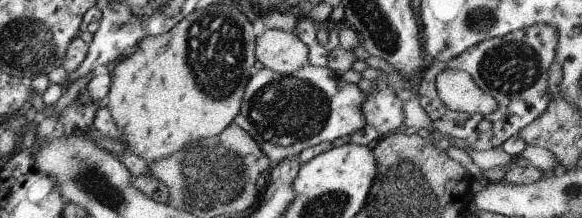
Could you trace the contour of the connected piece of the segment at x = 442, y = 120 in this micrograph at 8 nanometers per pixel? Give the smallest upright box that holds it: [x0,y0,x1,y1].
[416,24,558,150]

